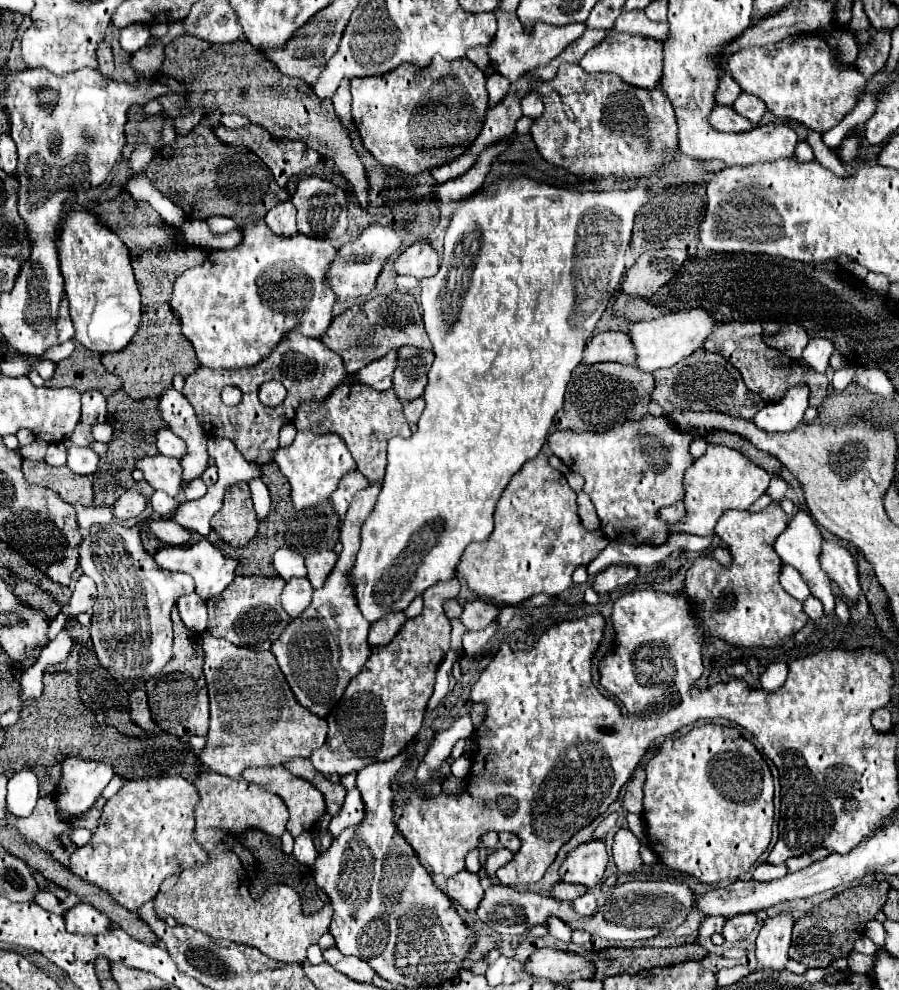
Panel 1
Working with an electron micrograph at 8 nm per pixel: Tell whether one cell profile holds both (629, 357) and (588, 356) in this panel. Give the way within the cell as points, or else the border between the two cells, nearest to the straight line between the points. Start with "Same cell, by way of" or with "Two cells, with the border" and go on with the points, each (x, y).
Same cell, by way of (608, 352)

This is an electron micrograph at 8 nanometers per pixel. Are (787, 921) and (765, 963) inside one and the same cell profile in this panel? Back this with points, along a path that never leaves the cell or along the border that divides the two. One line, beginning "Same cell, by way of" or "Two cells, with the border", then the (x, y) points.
Same cell, by way of (771, 940), (771, 956)

